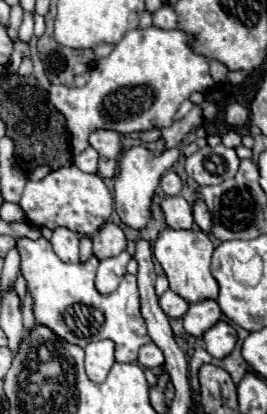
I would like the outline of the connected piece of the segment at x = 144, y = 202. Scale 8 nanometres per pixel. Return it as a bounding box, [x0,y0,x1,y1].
[113,145,181,229]

